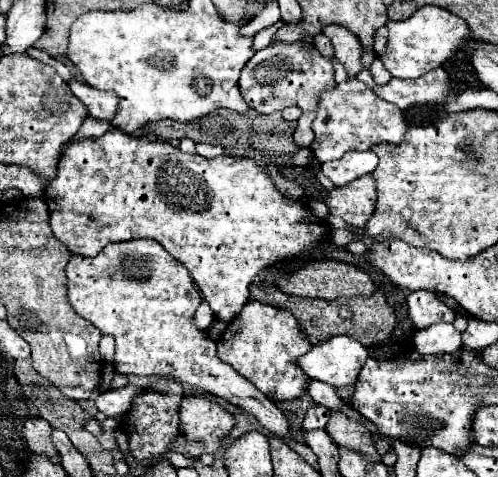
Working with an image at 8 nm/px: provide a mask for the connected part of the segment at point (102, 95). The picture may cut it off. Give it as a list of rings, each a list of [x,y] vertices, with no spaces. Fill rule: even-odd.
[[[72,78],[68,86],[72,94],[80,98],[82,104],[86,104],[90,116],[100,118],[100,120],[112,120],[112,116],[116,114],[116,106],[118,106],[118,96],[114,92],[92,88],[90,84],[84,84],[76,78]]]

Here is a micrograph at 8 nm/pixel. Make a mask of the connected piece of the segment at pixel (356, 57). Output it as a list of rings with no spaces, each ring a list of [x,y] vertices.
[[[338,24],[324,26],[322,34],[326,34],[332,40],[334,50],[336,50],[336,58],[342,62],[348,76],[356,76],[362,70],[362,64],[360,64],[362,44],[360,44],[360,40],[356,36],[352,36],[352,32],[348,32],[346,28],[340,28]]]

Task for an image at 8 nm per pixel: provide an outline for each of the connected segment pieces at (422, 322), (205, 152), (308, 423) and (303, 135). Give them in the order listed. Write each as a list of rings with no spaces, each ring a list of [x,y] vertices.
[[[414,290],[406,298],[408,314],[416,328],[428,328],[436,322],[452,322],[456,316],[454,312],[436,298],[434,292],[428,290]]]
[[[196,144],[196,154],[204,156],[204,158],[212,158],[212,156],[226,154],[226,150],[220,146],[212,146],[212,144]]]
[[[314,404],[306,414],[304,414],[304,428],[324,428],[326,420],[328,420],[328,408],[322,404]]]
[[[304,112],[298,120],[298,128],[294,132],[294,140],[298,146],[310,146],[312,140],[314,140],[314,132],[312,132],[312,120],[314,120],[314,114],[312,112]]]

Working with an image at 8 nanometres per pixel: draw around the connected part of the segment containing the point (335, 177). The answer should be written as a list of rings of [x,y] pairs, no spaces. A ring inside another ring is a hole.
[[[372,150],[366,152],[346,152],[340,160],[324,162],[320,166],[322,174],[334,182],[334,186],[350,184],[364,174],[372,174],[378,164],[378,156]]]

